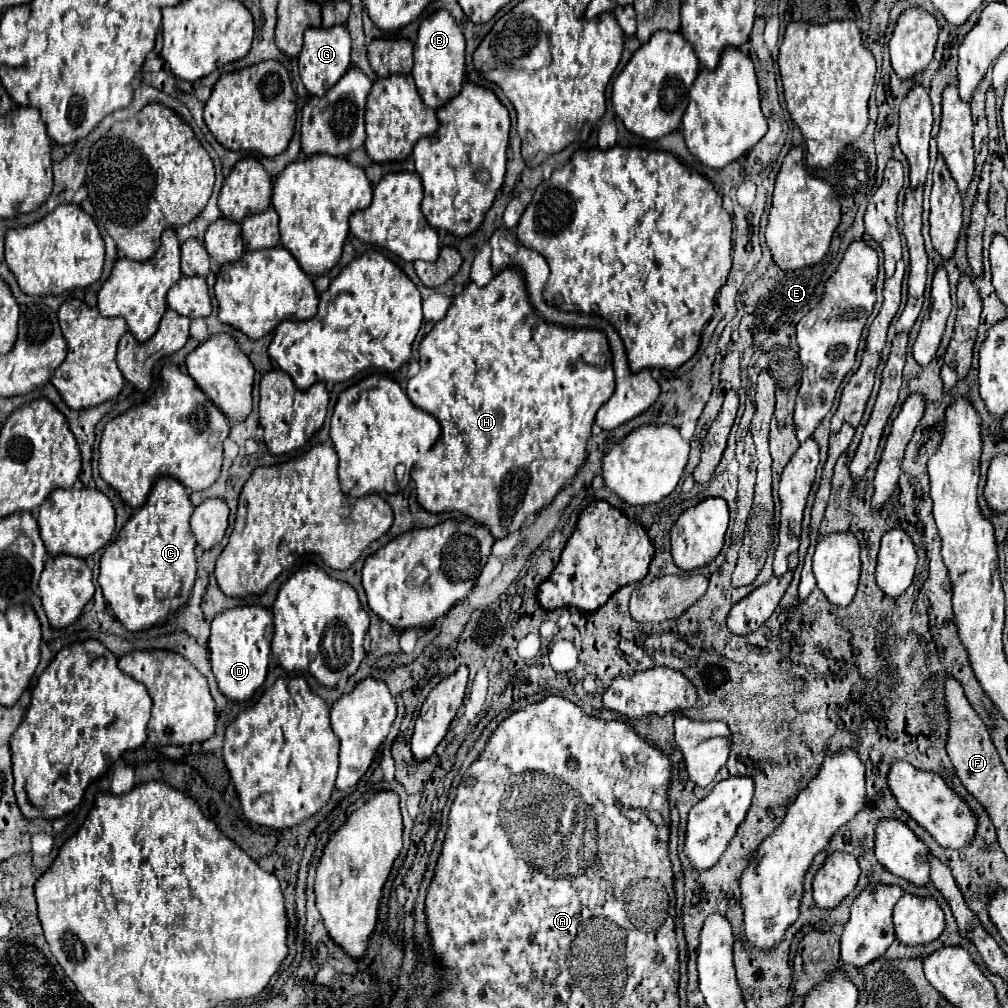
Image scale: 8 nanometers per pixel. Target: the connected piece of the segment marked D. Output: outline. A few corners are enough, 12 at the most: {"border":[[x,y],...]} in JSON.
{"border":[[272,612],[216,614],[210,666],[226,698],[248,700],[268,670]]}

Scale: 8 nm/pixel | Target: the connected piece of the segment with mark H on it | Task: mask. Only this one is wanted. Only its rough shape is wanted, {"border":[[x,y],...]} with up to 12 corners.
{"border":[[514,266],[420,344],[428,512],[504,538],[580,470],[614,394],[602,330]]}

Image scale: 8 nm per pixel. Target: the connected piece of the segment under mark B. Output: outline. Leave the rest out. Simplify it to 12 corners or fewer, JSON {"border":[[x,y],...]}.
{"border":[[448,10],[420,24],[412,78],[434,110],[464,84],[464,34]]}

